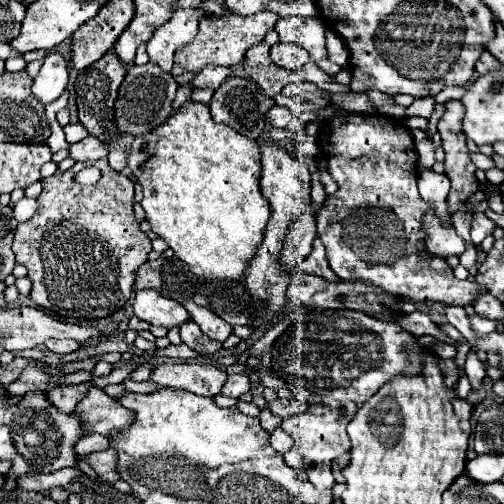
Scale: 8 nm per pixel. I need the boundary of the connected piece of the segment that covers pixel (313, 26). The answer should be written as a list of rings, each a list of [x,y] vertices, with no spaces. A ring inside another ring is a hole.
[[[298,17],[278,19],[274,29],[280,35],[280,41],[296,43],[298,47],[304,47],[304,51],[308,51],[312,63],[328,57],[328,51],[324,47],[326,25],[320,19],[316,19],[316,17],[310,17],[310,19],[298,19]]]

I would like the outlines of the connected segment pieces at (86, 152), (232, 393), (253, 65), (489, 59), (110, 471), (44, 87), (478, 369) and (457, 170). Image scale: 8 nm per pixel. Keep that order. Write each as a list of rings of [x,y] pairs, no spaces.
[[[86,137],[78,143],[72,143],[70,149],[68,149],[70,157],[74,161],[80,161],[80,163],[88,163],[88,161],[96,161],[96,159],[104,159],[106,153],[108,153],[108,145],[106,143],[100,143],[98,137]]]
[[[237,373],[228,375],[228,381],[222,389],[222,395],[228,397],[241,397],[244,393],[250,390],[249,375],[246,373]]]
[[[265,42],[251,47],[244,58],[244,71],[260,85],[264,95],[274,97],[284,89],[284,85],[299,82],[300,76],[296,71],[276,67],[269,57],[269,51],[270,45]]]
[[[482,51],[480,59],[476,61],[476,71],[478,71],[478,75],[486,75],[490,69],[498,69],[498,67],[500,67],[500,63],[498,63],[488,51]]]
[[[114,449],[88,453],[82,459],[96,471],[96,475],[100,479],[108,479],[110,483],[118,481],[118,475],[116,475],[116,451]]]
[[[50,53],[44,59],[44,65],[38,73],[38,77],[34,79],[32,85],[32,93],[44,103],[48,105],[50,101],[58,99],[68,83],[68,63],[60,53]]]
[[[472,347],[470,353],[468,353],[468,357],[466,357],[466,365],[464,365],[464,371],[466,371],[468,379],[470,379],[472,391],[478,391],[482,387],[482,383],[484,383],[484,377],[486,377],[486,369],[484,369],[484,365],[478,359],[476,353],[478,353],[478,349]]]
[[[448,101],[444,105],[444,115],[438,121],[438,133],[442,137],[442,147],[446,153],[444,161],[444,175],[450,179],[452,189],[448,195],[448,205],[450,213],[460,209],[460,205],[478,191],[478,181],[474,177],[474,163],[470,161],[468,147],[466,147],[466,137],[458,129],[464,107],[460,107],[460,101]]]

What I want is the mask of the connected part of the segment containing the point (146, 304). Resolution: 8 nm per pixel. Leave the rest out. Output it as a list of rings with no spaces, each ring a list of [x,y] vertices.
[[[144,289],[136,293],[134,315],[148,321],[150,325],[158,325],[166,329],[180,327],[182,323],[192,319],[188,317],[188,311],[178,301],[166,299],[158,291],[152,291],[152,289]]]

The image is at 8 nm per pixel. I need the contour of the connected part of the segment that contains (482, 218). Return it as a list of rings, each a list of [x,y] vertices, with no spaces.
[[[474,213],[472,215],[472,243],[480,245],[480,241],[492,233],[494,229],[494,221],[490,221],[484,213]]]

